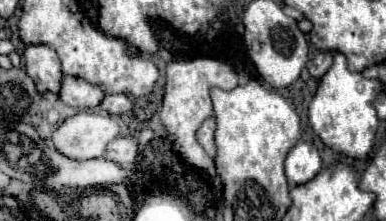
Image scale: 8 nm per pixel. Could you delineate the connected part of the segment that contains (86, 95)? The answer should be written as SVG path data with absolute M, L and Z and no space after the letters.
M66 75L62 77L62 91L60 91L60 99L66 103L66 105L72 105L72 107L98 107L104 99L106 91L96 85L96 83L88 83L86 79L80 79L80 77L72 77L72 75Z

